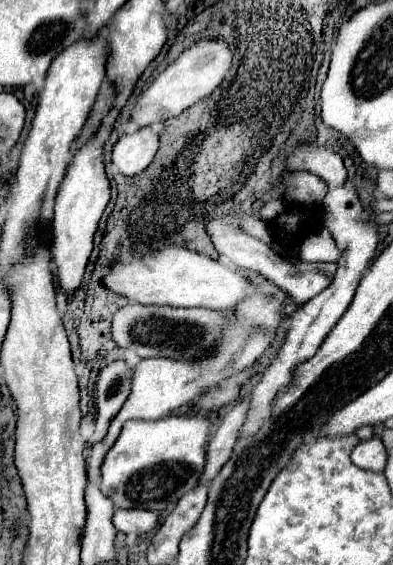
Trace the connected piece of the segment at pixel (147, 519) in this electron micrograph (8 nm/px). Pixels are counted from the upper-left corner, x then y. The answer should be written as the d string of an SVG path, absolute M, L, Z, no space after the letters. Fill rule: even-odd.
M116 508L112 516L112 524L116 530L124 532L126 536L146 534L154 530L154 526L158 524L158 514L150 510L140 510L140 508L130 508L130 510Z

